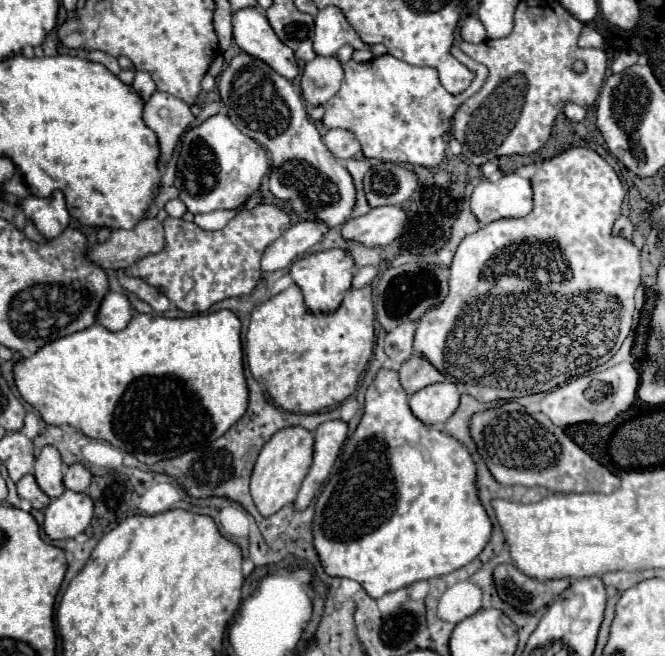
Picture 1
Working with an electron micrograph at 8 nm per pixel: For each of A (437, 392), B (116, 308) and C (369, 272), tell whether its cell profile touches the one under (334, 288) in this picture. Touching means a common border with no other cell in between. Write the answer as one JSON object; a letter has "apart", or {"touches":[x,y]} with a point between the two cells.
{"A":"apart","B":"apart","C":{"touches":[353,277]}}

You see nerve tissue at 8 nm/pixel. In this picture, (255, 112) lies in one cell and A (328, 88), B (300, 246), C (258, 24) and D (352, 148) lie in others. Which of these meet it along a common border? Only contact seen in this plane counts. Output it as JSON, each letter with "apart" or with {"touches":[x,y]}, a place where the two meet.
{"A":{"touches":[302,97]},"B":{"touches":[317,219]},"C":{"touches":[268,65]},"D":{"touches":[329,150]}}

